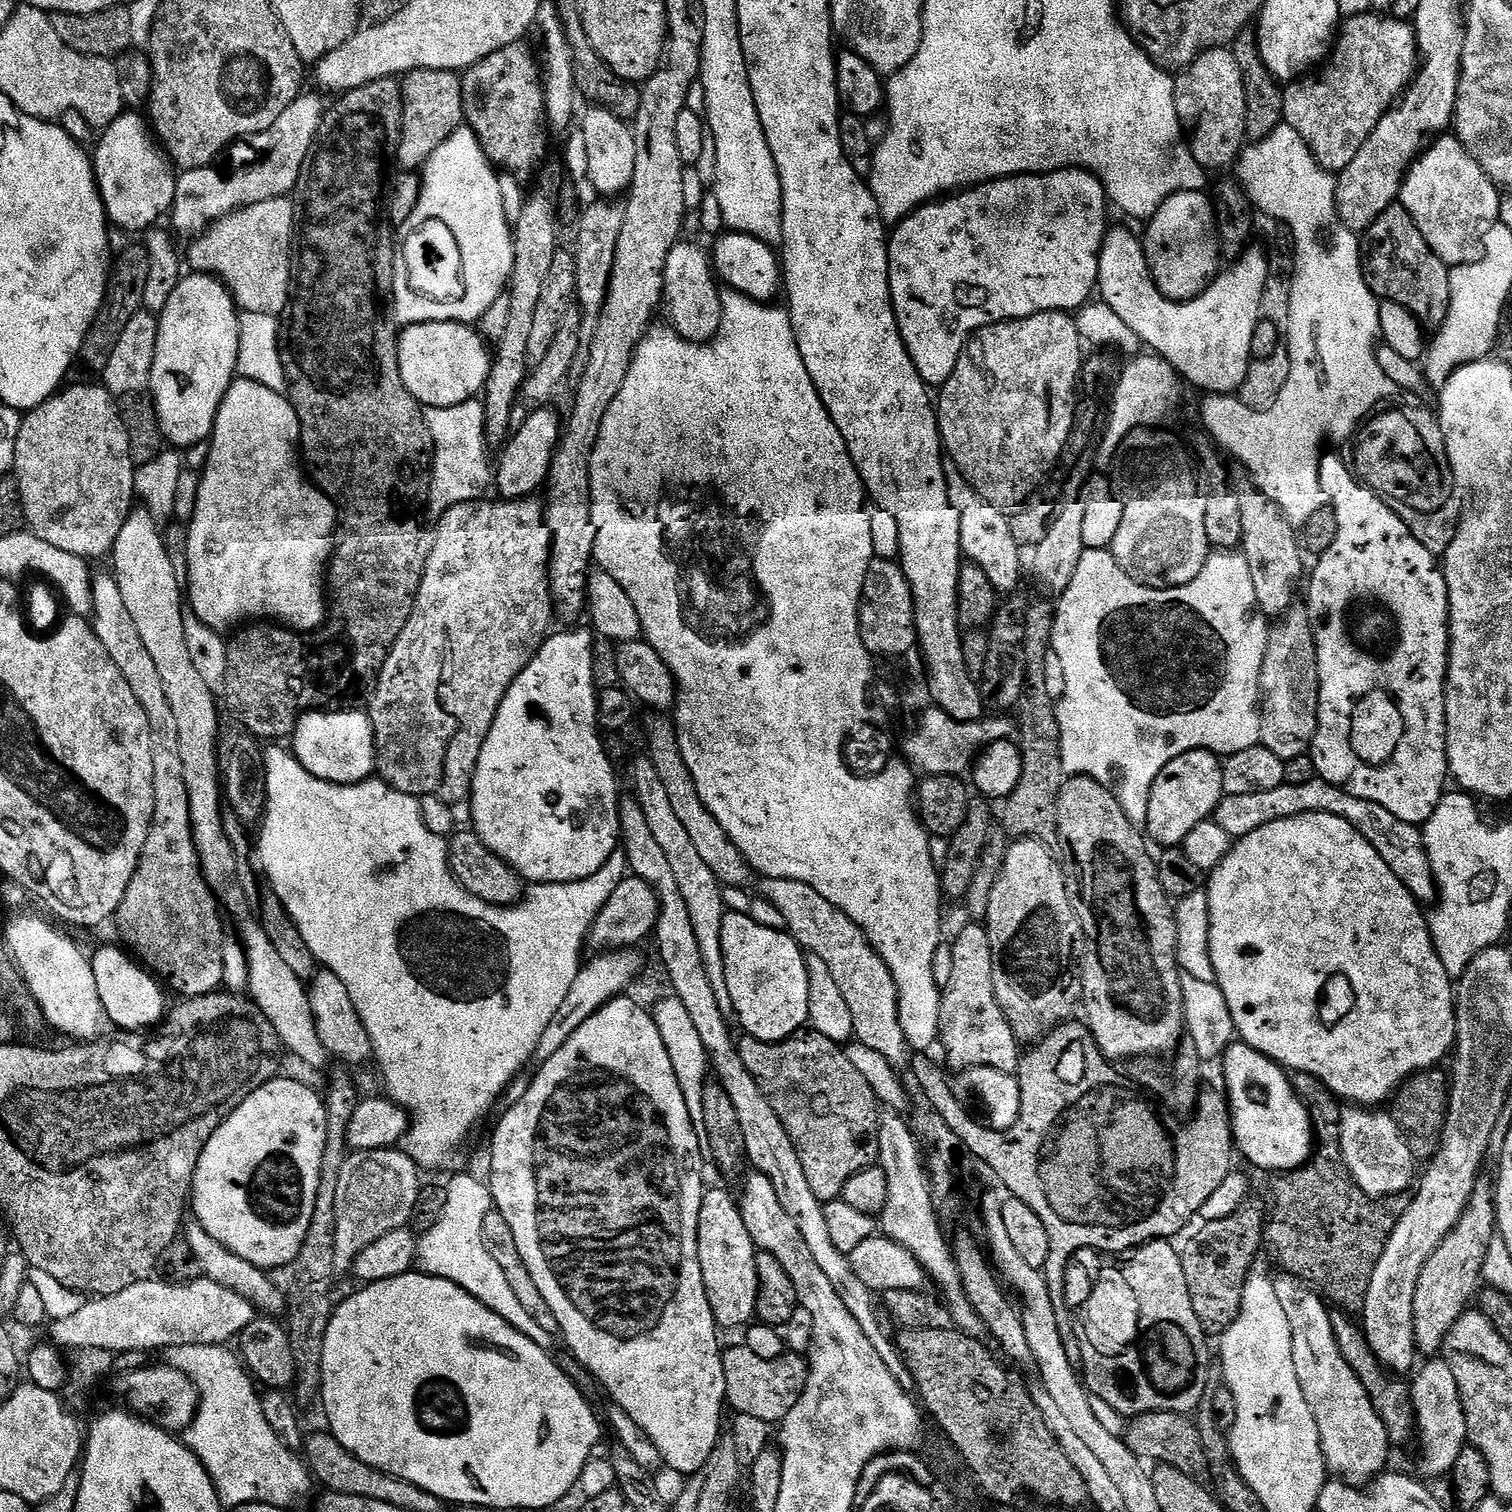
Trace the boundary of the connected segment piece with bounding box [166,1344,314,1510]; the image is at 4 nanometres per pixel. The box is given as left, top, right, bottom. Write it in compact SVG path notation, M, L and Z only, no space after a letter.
M222 1344L167 1349L167 1363L189 1376L200 1395L198 1414L182 1439L210 1474L225 1509L238 1510L243 1504L273 1504L288 1510L314 1485L309 1465L280 1441L277 1432L270 1430L270 1422L262 1414L261 1393L242 1367L239 1355L230 1349Z

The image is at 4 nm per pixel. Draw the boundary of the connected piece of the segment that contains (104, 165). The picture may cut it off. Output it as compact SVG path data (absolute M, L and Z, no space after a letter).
M136 110L121 112L117 120L99 133L100 145L94 151L96 184L100 188L104 213L115 227L117 224L139 234L159 225L160 215L171 209L178 175L168 153L150 131L149 121L140 115Z

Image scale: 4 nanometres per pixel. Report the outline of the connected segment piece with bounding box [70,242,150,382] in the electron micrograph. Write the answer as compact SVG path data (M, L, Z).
M138 242L120 252L120 257L115 257L108 277L108 295L102 302L98 314L92 319L90 330L82 342L82 350L72 365L71 379L76 382L84 382L89 379L91 372L103 373L106 362L110 362L110 353L118 342L122 330L126 330L126 322L134 318L136 312L141 311L143 305L143 291L146 287L146 278L149 277L150 254L145 245Z

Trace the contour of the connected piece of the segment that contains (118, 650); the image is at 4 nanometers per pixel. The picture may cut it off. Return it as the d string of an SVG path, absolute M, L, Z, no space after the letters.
M105 570L101 576L100 573L93 575L90 623L102 646L106 646L106 654L114 658L122 676L130 682L134 694L138 694L138 702L142 702L142 710L146 710L150 746L154 750L154 818L134 878L130 878L130 886L126 886L126 898L122 898L122 906L116 911L114 924L120 927L123 943L169 989L172 987L181 992L184 998L205 996L217 991L224 982L222 950L226 933L220 921L222 908L220 904L216 905L217 893L204 876L194 842L190 794L186 794L186 778L182 775L174 710L170 710L170 698L162 686L158 666L154 666L154 658L150 658L142 643L142 634L138 634L138 626L134 626L126 602L122 602L122 590L118 590L118 582L111 571Z

